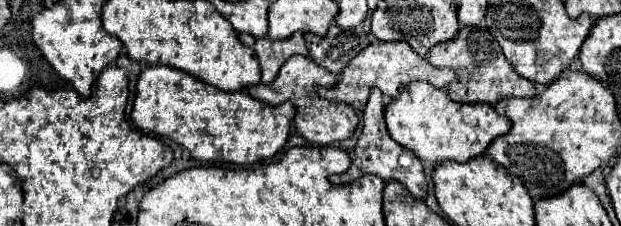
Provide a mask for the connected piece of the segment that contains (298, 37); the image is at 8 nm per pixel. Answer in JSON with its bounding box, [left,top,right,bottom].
[239,33,307,83]

